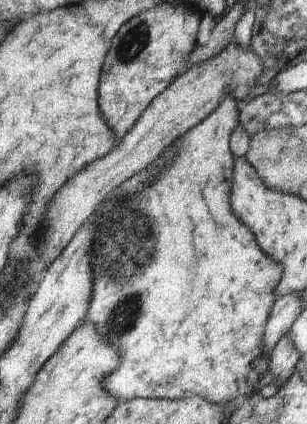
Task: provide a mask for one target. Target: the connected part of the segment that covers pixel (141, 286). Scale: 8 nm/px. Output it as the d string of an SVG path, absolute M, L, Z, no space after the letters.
M226 94L220 104L199 124L188 129L176 141L173 141L176 151L172 154L170 163L161 169L151 180L149 187L140 194L130 196L114 204L100 222L94 242L94 257L92 268L94 269L94 292L87 320L97 324L104 340L113 342L122 353L122 362L119 368L104 380L104 386L119 401L133 398L180 400L199 395L211 404L224 406L229 400L240 400L253 393L253 385L249 385L249 375L253 367L257 365L257 359L264 347L264 325L268 318L271 306L276 295L273 289L280 280L282 267L271 261L267 255L261 253L261 249L255 245L253 235L249 229L245 229L237 217L229 211L229 181L231 181L231 167L234 156L229 152L229 135L238 123L238 110L235 100Z

